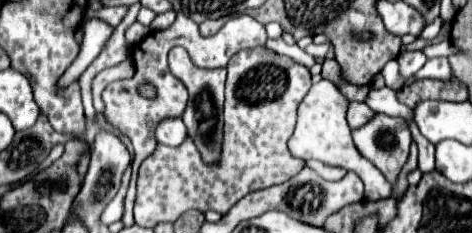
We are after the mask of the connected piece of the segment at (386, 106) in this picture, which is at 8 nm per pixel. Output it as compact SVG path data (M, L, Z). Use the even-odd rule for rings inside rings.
M383 86L381 90L371 90L365 104L369 104L369 108L373 108L375 112L385 112L391 116L403 116L403 118L413 120L413 110L401 104L397 100L397 92L387 86Z

